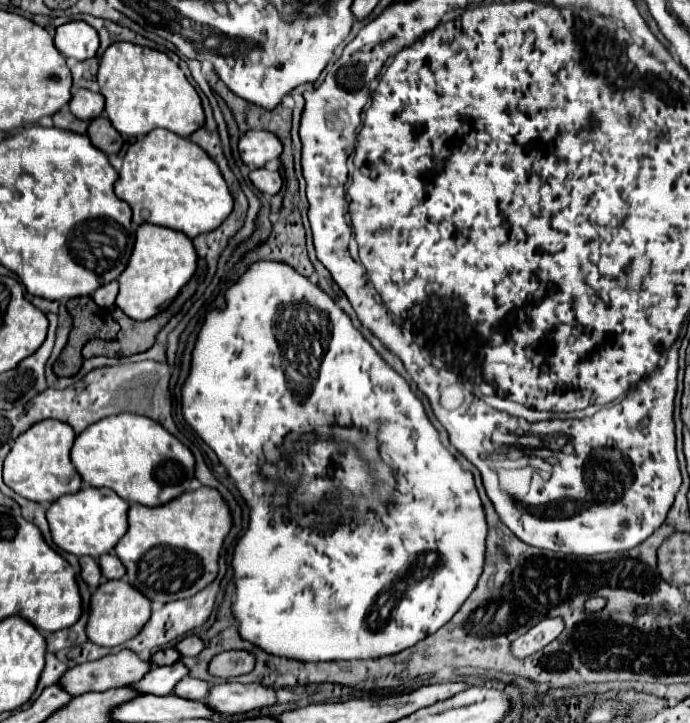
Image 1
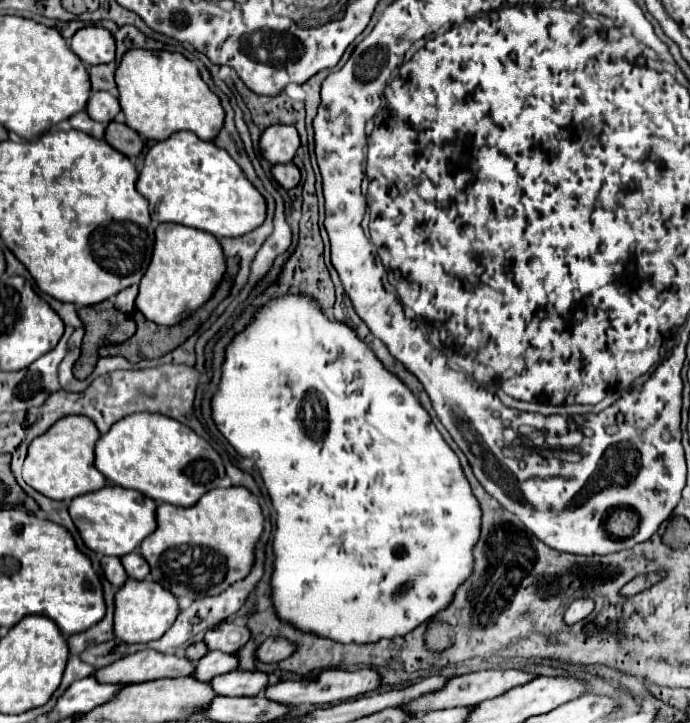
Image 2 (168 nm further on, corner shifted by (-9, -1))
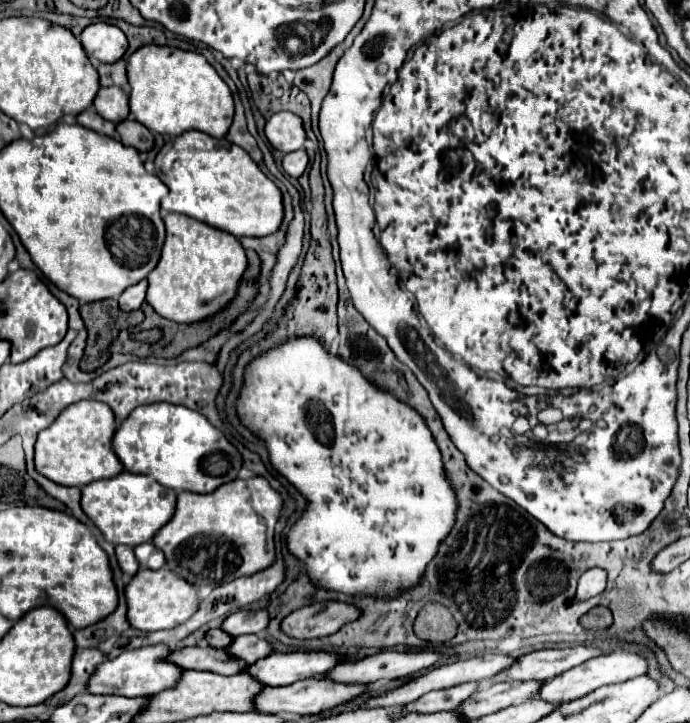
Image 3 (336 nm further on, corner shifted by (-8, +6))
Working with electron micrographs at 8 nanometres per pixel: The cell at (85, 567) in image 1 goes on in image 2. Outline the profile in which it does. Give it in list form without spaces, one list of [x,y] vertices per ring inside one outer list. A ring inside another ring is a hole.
[[[103,556],[101,566],[103,566],[105,576],[111,582],[111,586],[113,588],[121,588],[121,584],[127,580],[127,572],[125,572],[125,568],[121,564],[121,558],[117,558],[117,556]]]

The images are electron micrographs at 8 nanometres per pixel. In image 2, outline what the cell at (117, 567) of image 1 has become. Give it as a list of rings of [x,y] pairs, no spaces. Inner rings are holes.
[[[133,552],[133,554],[129,554],[129,556],[123,556],[121,562],[123,562],[129,578],[143,580],[143,578],[149,576],[149,564],[147,564],[147,560],[145,560],[141,554]]]

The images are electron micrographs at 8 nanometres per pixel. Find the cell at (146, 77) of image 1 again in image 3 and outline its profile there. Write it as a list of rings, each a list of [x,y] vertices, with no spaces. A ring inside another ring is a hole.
[[[142,45],[128,57],[128,83],[130,83],[130,115],[152,133],[178,137],[184,131],[196,129],[212,137],[224,137],[234,115],[234,101],[228,85],[218,77],[212,65],[196,51],[182,51],[166,45]]]

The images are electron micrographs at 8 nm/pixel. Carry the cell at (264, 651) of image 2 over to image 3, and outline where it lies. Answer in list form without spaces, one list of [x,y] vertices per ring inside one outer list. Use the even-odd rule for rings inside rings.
[[[316,603],[290,613],[280,629],[284,635],[294,639],[316,639],[336,633],[348,617],[356,617],[358,609],[346,603]]]

